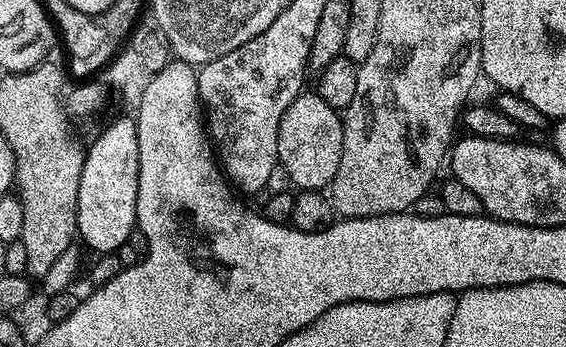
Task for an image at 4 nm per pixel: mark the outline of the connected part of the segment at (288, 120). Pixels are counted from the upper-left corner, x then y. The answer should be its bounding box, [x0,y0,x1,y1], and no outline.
[278,91,344,190]

